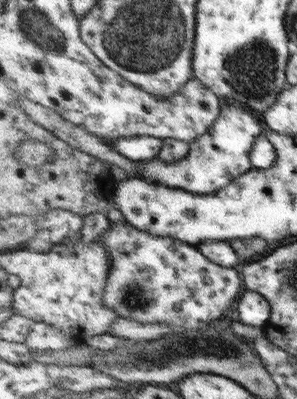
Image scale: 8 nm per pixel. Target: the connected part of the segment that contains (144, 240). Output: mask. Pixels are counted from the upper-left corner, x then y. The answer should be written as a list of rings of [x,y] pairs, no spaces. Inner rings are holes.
[[[122,219],[101,236],[101,244],[111,256],[111,269],[103,294],[104,307],[119,317],[138,321],[142,324],[167,323],[168,325],[202,329],[212,320],[224,316],[226,310],[238,300],[242,292],[242,278],[235,267],[220,266],[209,259],[197,245],[176,240],[171,236],[156,236],[144,232]]]

